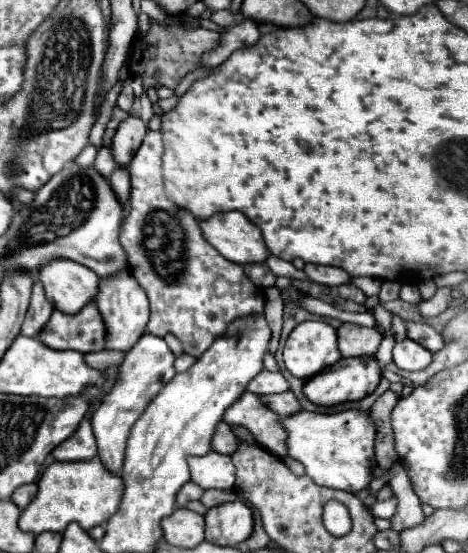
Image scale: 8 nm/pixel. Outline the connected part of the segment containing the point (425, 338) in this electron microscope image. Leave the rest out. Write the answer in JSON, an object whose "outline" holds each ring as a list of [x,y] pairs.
{"outline":[[[407,323],[407,329],[409,329],[409,339],[417,341],[419,345],[423,345],[425,349],[429,351],[441,351],[443,345],[445,345],[445,339],[429,325],[425,323]]]}

